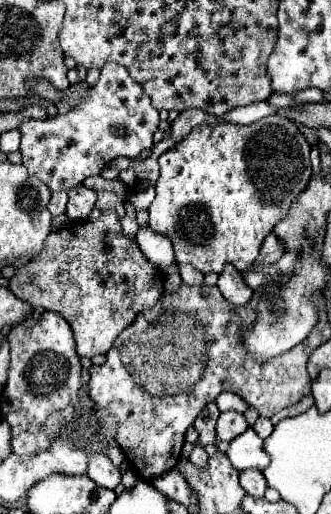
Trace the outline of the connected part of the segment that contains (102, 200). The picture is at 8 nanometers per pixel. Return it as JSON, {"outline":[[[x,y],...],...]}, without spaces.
{"outline":[[[103,191],[103,193],[97,193],[97,209],[105,211],[105,209],[115,209],[117,215],[123,219],[125,217],[125,211],[123,211],[123,199],[115,193],[115,191]]]}

